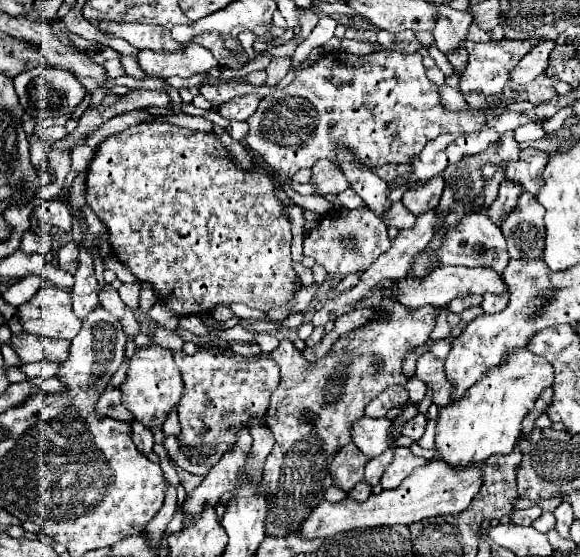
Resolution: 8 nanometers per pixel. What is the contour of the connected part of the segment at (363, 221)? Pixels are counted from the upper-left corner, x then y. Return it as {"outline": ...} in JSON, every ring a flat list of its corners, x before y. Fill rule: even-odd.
{"outline":[[367,207,359,209,333,209,329,211,317,227,311,231,311,235,305,237,303,251,305,255,313,257,317,263,325,267,329,275,335,279,343,279,349,273,365,271,371,267,371,263,387,251,391,245,391,239,387,237,387,227,385,223],[337,213,337,215,333,215]]}

